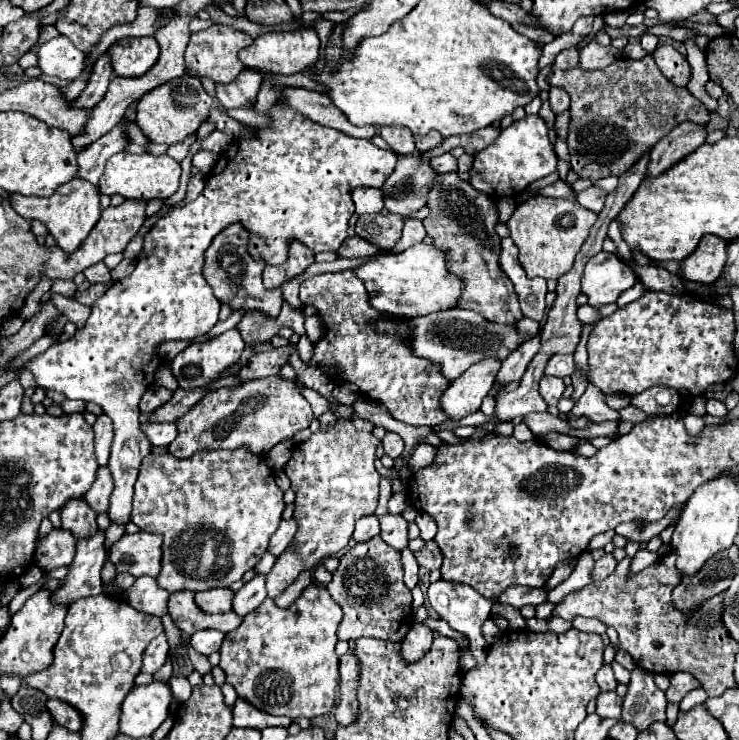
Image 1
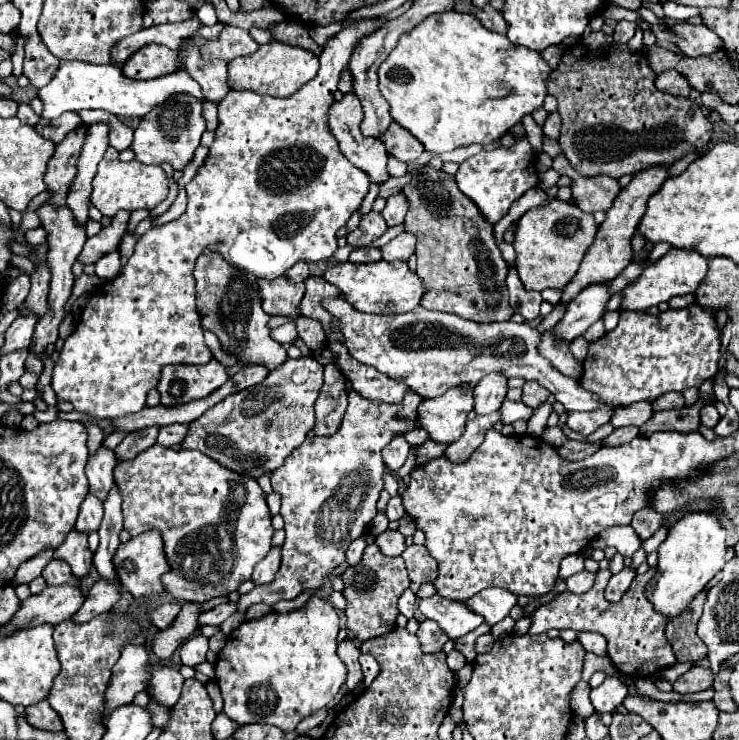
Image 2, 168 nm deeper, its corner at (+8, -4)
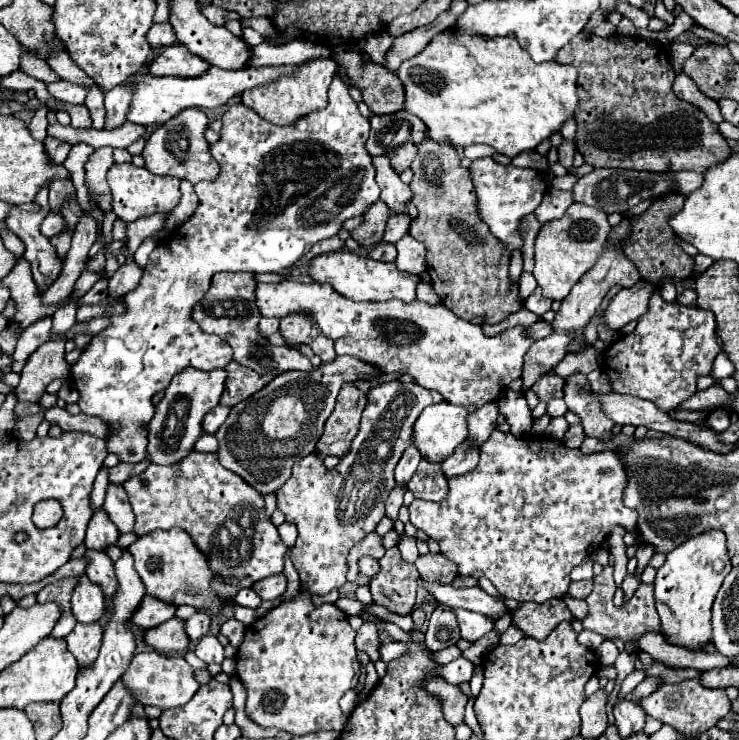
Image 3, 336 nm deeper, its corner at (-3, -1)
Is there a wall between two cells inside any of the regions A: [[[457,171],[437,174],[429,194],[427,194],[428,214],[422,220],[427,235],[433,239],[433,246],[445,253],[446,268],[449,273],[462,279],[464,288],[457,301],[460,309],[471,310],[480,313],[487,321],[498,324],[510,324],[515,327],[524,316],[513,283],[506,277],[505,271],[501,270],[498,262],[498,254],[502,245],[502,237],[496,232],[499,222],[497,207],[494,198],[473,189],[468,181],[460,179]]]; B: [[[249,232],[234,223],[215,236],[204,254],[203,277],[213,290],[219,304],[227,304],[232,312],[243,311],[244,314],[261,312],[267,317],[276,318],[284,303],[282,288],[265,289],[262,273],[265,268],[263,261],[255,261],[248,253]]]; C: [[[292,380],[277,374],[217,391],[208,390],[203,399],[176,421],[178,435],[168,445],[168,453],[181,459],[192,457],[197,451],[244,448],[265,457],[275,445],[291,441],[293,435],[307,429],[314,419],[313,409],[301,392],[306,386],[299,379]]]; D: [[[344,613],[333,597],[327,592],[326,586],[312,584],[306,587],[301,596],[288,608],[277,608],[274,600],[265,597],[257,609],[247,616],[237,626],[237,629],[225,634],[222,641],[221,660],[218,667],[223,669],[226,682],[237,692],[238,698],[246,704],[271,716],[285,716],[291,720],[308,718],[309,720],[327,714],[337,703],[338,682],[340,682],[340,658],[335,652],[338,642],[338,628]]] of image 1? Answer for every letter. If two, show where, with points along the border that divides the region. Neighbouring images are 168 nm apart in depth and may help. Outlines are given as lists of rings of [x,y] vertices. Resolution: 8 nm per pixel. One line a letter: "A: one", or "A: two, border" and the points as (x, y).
A: one
B: one
C: one
D: one

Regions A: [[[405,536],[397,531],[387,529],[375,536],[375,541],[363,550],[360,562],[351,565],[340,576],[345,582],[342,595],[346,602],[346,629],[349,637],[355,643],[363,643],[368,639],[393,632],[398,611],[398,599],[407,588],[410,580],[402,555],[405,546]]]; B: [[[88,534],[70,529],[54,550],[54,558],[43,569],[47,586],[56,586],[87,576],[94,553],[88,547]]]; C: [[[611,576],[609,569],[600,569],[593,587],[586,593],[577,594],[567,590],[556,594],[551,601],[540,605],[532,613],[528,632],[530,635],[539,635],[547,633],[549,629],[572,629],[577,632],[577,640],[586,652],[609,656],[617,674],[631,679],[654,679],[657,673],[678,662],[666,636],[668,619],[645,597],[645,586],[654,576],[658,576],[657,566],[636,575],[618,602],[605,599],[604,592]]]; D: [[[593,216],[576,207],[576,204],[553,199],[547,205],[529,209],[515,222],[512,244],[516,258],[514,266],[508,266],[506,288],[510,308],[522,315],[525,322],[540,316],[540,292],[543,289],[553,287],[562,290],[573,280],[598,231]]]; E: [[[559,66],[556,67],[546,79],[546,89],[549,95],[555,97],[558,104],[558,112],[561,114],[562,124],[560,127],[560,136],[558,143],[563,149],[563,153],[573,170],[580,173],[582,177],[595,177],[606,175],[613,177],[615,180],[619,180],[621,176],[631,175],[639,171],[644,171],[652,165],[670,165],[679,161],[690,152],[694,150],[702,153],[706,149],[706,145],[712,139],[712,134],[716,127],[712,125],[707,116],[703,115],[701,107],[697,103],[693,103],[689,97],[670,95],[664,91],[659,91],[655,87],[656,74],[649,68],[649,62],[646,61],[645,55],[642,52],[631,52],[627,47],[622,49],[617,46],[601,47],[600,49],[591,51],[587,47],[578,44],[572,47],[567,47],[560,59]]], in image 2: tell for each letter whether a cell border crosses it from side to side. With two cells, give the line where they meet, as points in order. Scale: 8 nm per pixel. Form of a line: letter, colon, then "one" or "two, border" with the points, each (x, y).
A: two, border (373, 542), (383, 553), (389, 556), (399, 556)
B: two, border (53, 558), (61, 558), (68, 565), (75, 579)
C: two, border (577, 632), (580, 630), (598, 632), (606, 641), (607, 655)
D: two, border (513, 266), (516, 268), (518, 278), (526, 288), (540, 291)
E: one

